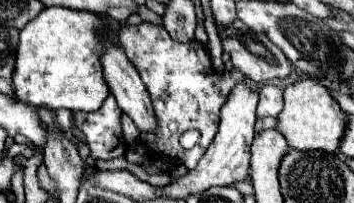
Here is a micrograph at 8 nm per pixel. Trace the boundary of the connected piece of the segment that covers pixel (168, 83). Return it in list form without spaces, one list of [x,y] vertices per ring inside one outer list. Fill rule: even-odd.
[[[141,22],[137,26],[123,26],[119,30],[119,44],[123,46],[129,62],[137,68],[147,92],[151,94],[151,102],[155,108],[155,116],[159,120],[157,134],[141,134],[141,142],[151,150],[153,156],[165,154],[187,168],[195,168],[201,160],[203,152],[209,148],[215,132],[219,128],[219,110],[227,102],[227,96],[239,82],[247,82],[237,68],[225,70],[217,74],[207,48],[191,42],[175,42],[163,26],[155,26],[149,22]],[[185,130],[199,130],[201,138],[195,148],[185,150],[179,144],[179,136]]]

